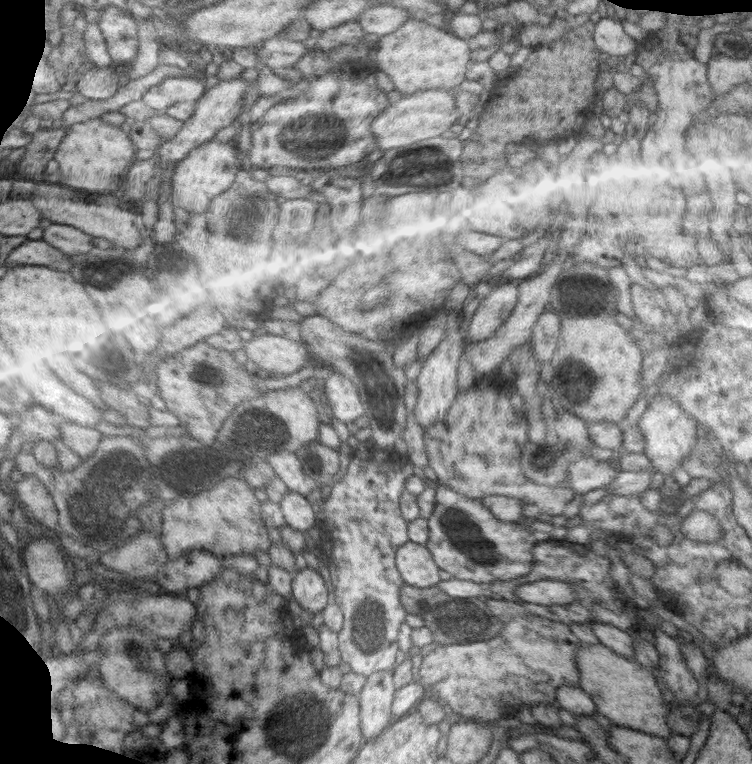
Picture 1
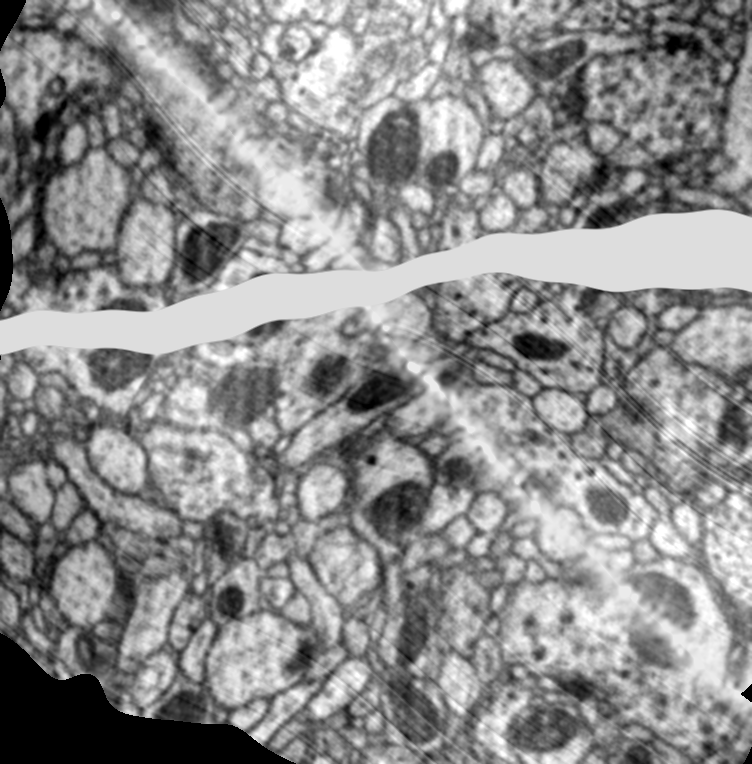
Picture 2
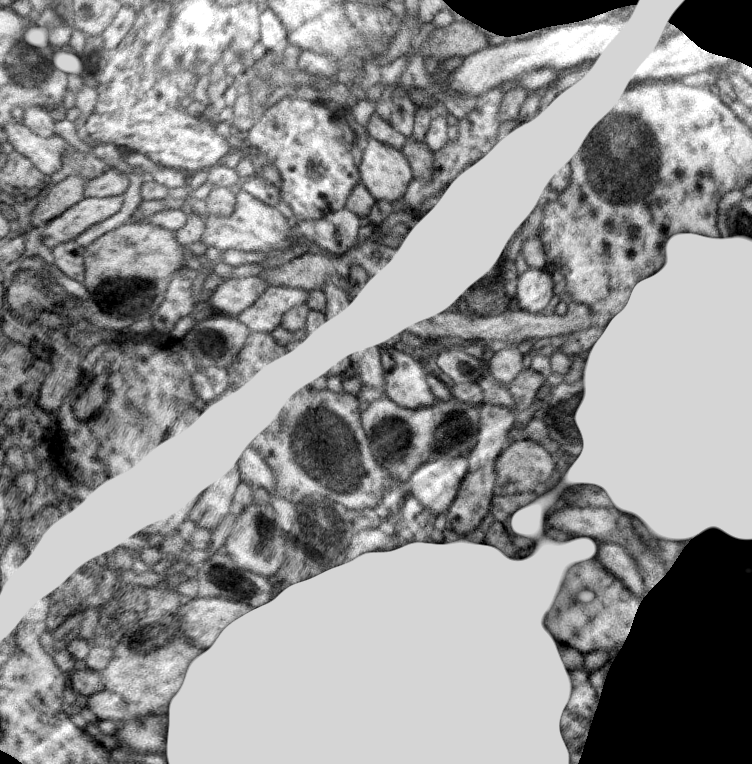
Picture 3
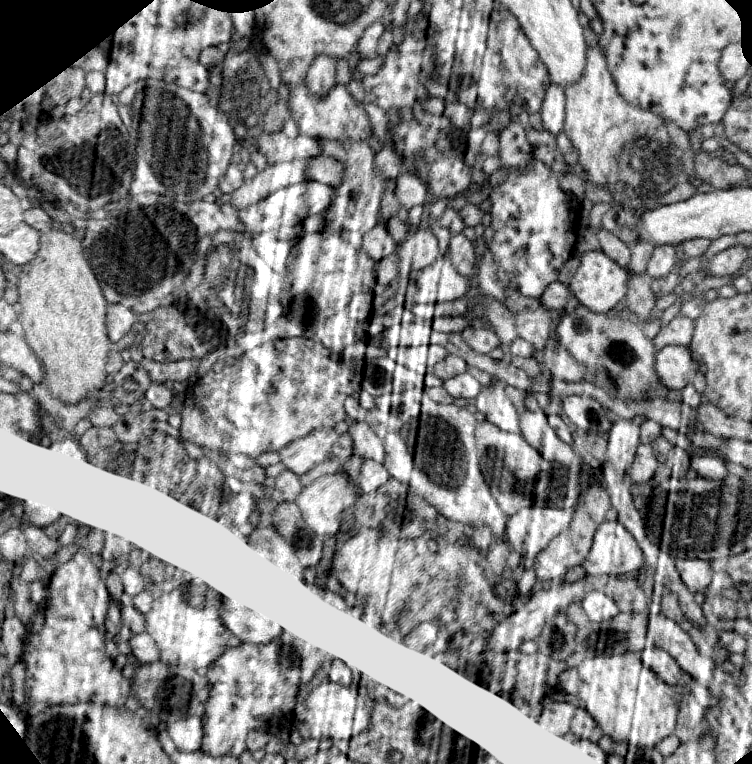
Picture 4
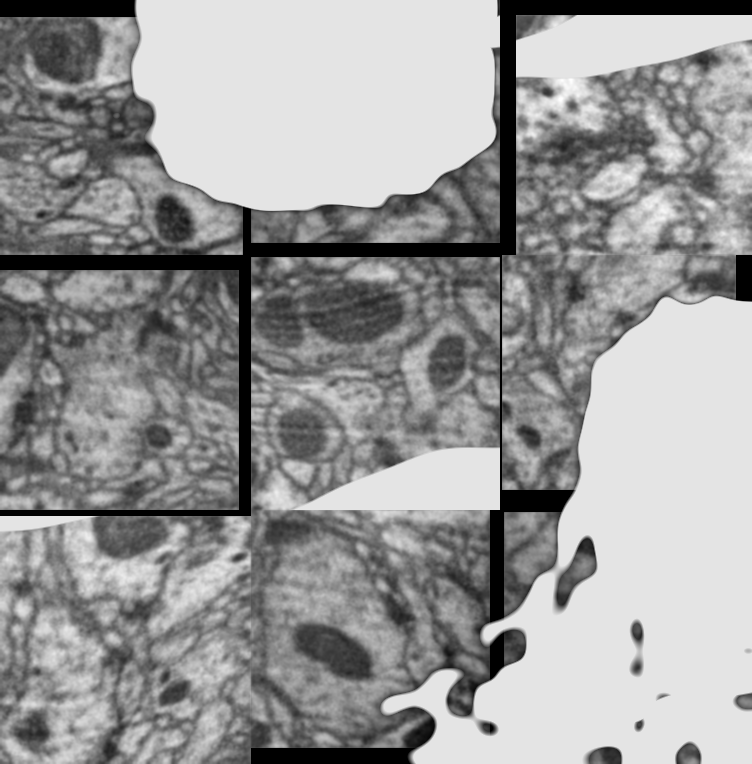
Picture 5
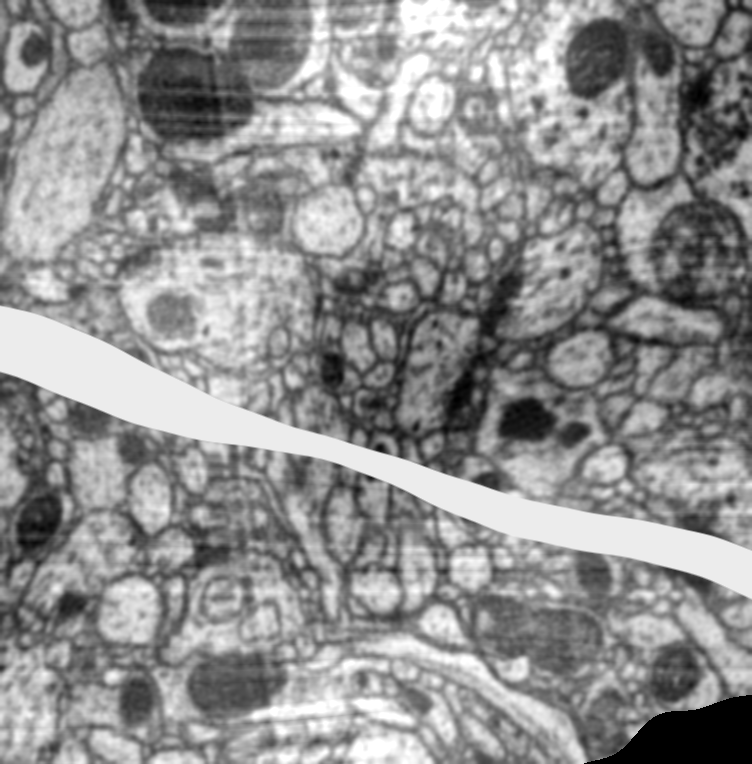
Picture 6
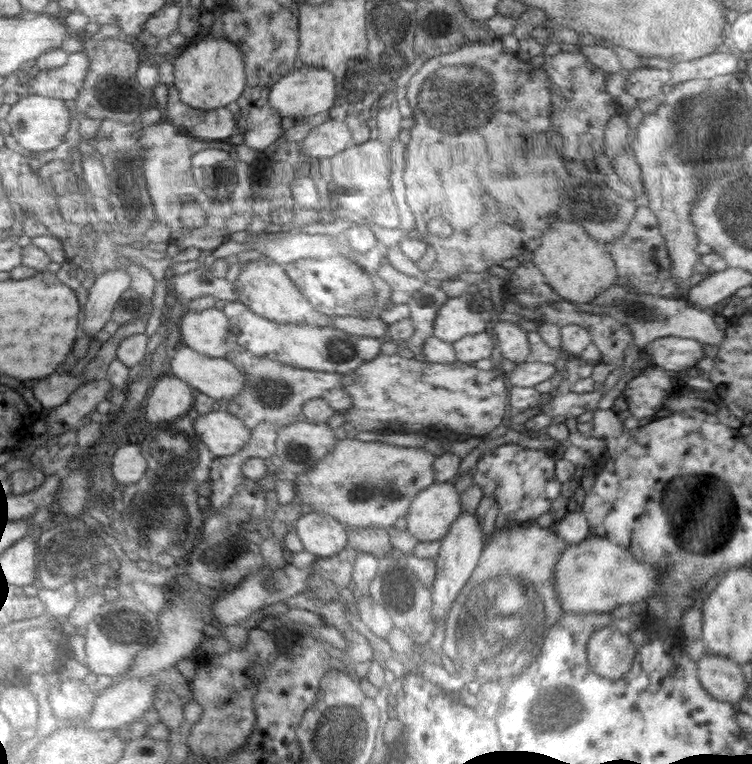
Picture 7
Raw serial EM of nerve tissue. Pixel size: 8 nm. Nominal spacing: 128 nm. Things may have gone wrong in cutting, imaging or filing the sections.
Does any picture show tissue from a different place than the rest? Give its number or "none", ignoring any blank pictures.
5

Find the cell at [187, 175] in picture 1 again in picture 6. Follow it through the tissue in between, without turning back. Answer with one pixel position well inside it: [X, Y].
[127, 609]

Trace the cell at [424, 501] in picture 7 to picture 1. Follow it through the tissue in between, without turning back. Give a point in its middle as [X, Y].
[416, 567]

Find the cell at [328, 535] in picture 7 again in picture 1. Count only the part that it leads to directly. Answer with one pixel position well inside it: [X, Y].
[311, 591]

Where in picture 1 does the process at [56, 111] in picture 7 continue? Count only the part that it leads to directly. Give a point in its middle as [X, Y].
[95, 154]

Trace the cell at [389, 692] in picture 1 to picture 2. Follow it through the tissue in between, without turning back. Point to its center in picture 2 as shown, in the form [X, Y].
[666, 540]

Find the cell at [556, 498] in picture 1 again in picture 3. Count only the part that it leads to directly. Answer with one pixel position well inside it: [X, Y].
[256, 225]

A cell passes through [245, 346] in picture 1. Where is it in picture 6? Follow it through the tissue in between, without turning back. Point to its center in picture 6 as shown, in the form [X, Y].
[378, 589]

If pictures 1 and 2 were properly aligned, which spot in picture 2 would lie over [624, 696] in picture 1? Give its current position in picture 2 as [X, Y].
[743, 331]

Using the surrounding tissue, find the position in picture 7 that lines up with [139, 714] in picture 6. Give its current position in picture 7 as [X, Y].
[107, 100]

